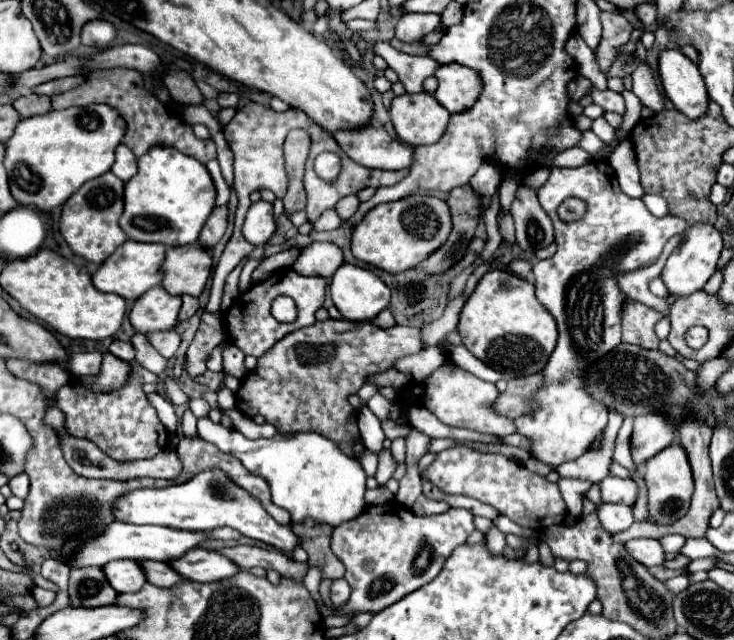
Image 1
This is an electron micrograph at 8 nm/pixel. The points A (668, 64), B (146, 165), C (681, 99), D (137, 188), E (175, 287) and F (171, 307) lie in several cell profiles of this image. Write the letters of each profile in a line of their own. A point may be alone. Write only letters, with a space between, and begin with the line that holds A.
A C
B D
E
F

